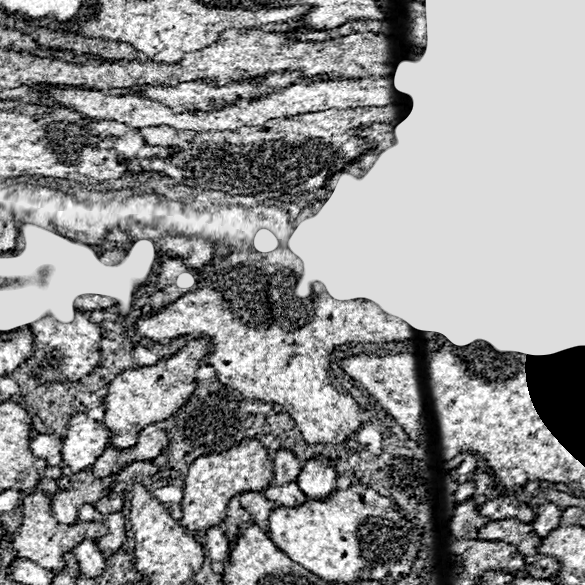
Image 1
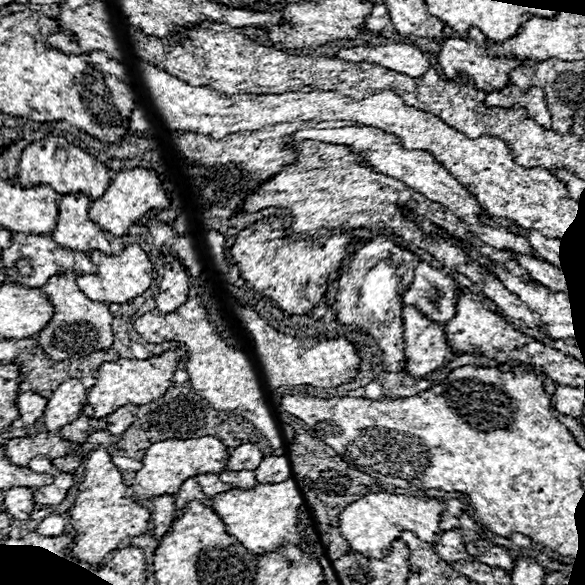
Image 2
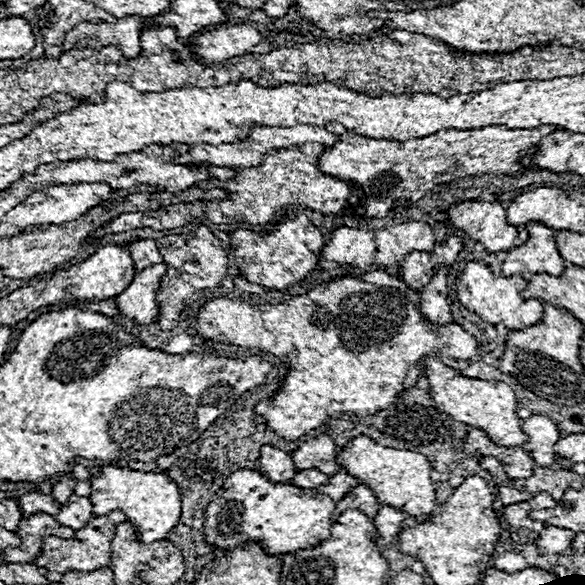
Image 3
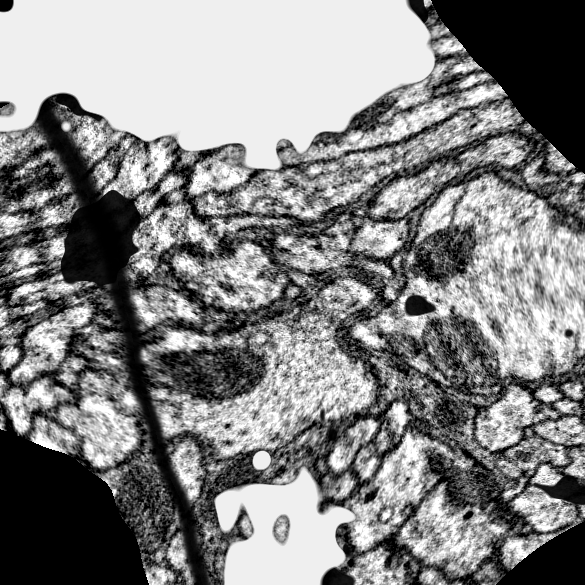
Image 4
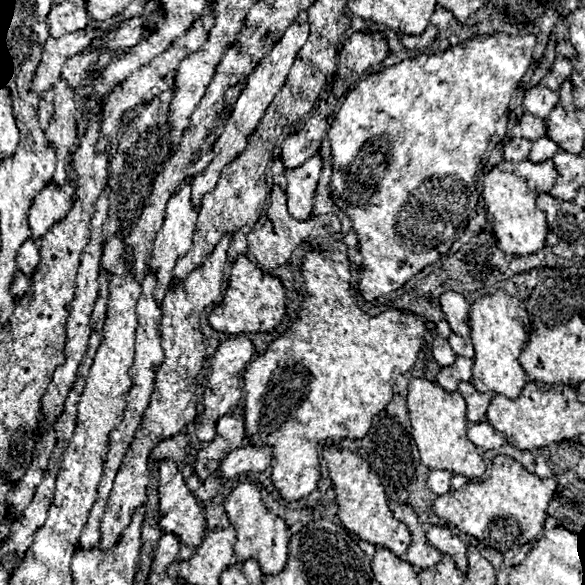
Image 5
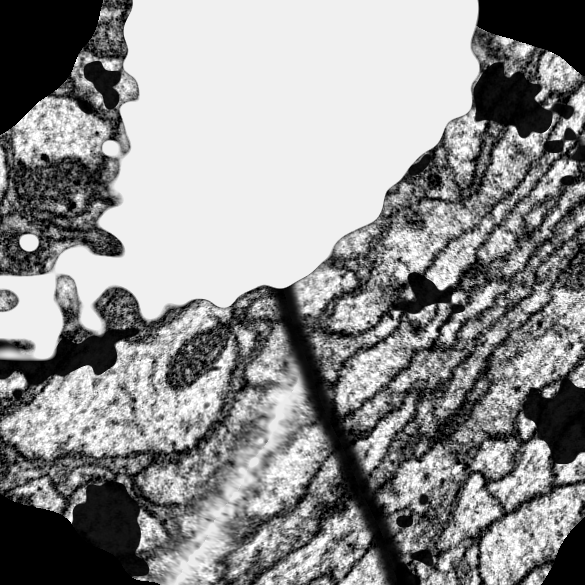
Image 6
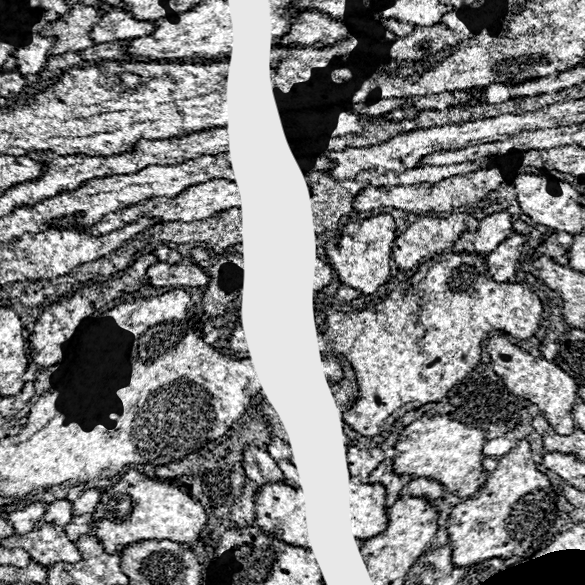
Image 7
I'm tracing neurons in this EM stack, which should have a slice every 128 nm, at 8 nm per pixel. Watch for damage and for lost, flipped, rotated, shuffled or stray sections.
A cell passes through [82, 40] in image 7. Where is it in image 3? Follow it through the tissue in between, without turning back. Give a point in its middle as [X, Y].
[61, 13]

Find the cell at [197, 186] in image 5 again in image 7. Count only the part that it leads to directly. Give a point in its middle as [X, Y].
[203, 200]

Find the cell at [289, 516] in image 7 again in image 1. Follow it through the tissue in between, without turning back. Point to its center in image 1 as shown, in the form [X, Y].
[358, 537]

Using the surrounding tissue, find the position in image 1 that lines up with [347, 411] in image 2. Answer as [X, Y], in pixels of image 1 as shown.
[400, 369]

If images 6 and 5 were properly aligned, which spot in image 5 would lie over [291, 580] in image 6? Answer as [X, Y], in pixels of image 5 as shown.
[250, 7]

